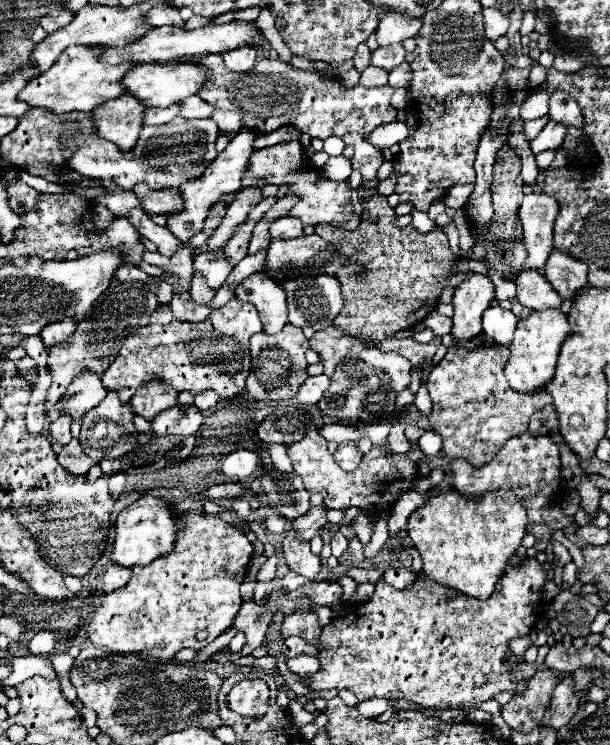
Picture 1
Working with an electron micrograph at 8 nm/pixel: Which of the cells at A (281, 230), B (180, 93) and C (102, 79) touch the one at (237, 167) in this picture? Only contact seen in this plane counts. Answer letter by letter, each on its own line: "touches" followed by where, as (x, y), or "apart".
A: apart
B: apart
C: apart

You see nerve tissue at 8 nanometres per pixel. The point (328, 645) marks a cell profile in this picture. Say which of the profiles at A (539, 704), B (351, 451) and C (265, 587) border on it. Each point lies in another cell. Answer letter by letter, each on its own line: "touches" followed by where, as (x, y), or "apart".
A: touches (525, 690)
B: apart
C: apart

